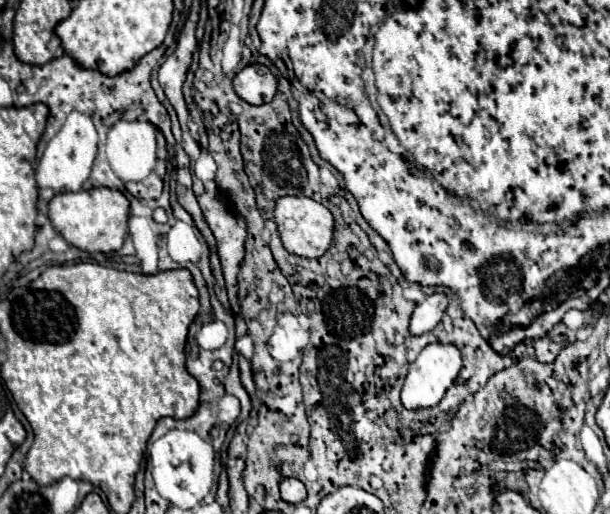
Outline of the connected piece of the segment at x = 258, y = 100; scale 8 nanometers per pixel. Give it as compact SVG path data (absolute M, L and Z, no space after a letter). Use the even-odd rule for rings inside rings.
M254 63L246 65L232 81L234 91L250 105L270 103L276 95L276 77L270 73L266 65Z

